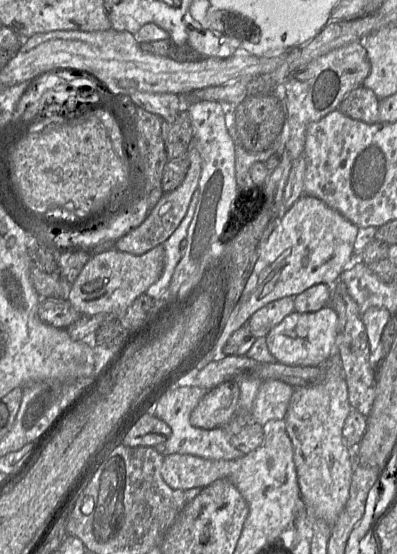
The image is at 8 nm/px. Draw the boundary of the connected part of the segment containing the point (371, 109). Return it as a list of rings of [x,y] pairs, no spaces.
[[[360,86],[345,97],[338,109],[354,120],[375,124],[379,123],[379,103],[371,89]]]

